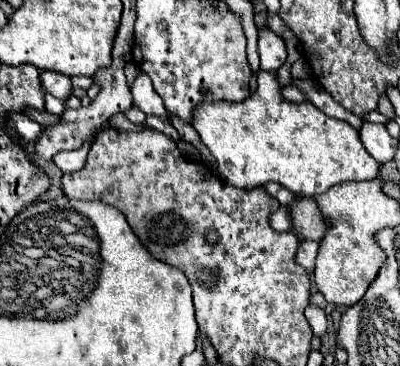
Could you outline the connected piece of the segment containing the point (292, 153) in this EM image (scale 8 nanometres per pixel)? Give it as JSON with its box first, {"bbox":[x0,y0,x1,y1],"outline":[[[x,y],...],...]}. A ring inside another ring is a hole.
{"bbox":[192,70,380,198],"outline":[[[260,70],[258,90],[244,102],[206,102],[198,106],[192,124],[212,152],[220,178],[242,190],[278,182],[290,192],[310,198],[334,184],[374,180],[380,174],[380,162],[366,152],[358,130],[338,118],[326,118],[310,102],[286,102],[274,72]]]}

